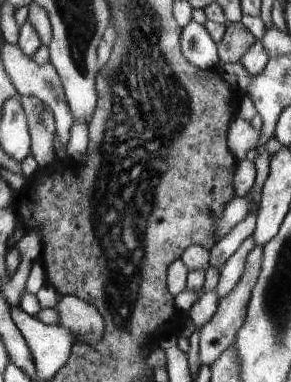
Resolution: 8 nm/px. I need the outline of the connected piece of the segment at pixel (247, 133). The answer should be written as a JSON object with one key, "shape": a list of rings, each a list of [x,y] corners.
{"shape":[[[235,117],[229,125],[227,144],[237,161],[245,160],[247,153],[257,147],[261,137],[262,127],[255,128],[251,123]]]}

